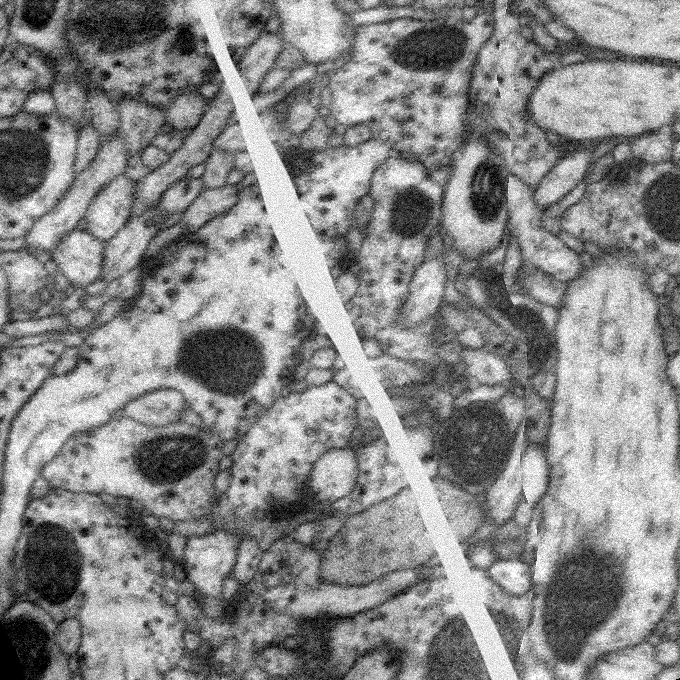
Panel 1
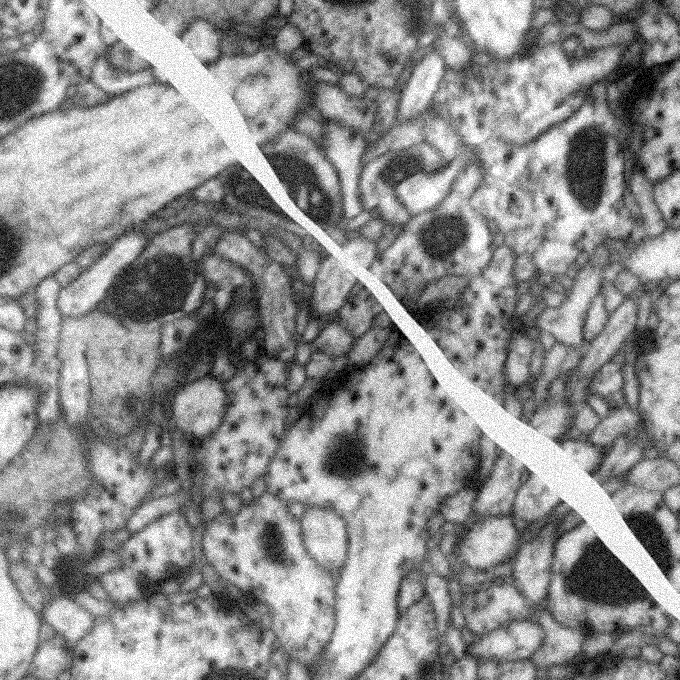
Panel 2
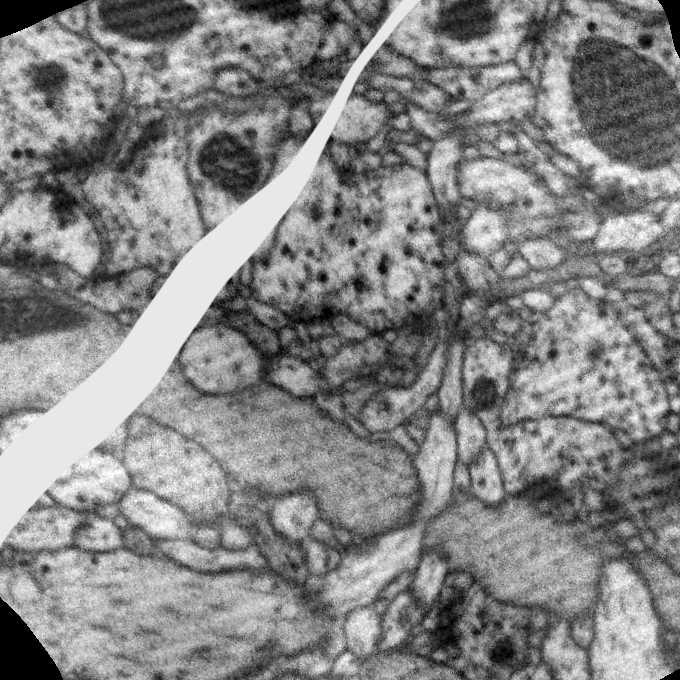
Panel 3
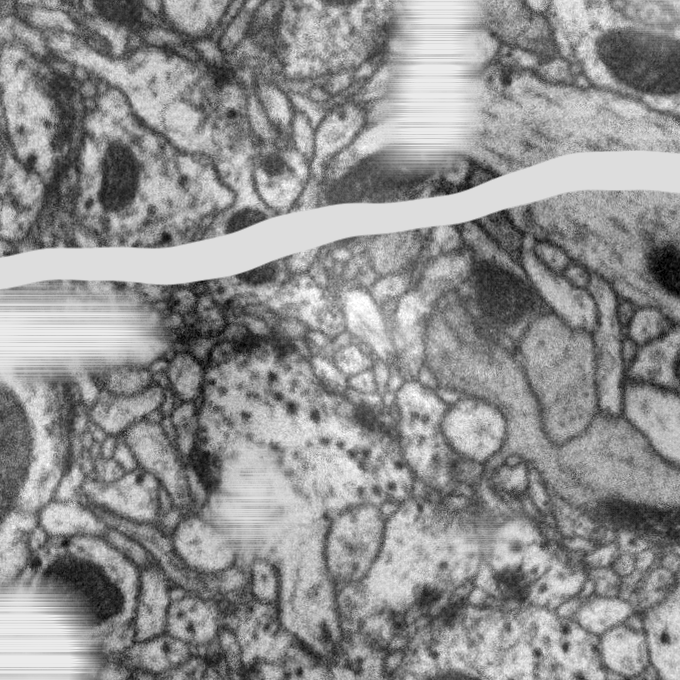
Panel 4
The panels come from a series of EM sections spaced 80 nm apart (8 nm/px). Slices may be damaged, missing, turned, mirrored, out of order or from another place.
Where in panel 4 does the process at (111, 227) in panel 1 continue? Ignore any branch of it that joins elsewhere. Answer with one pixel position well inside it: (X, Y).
(135, 495)

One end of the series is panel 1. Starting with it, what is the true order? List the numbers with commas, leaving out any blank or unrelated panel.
1, 2, 4, 3

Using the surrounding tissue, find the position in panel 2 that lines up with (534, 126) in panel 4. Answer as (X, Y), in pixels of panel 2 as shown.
(114, 159)

